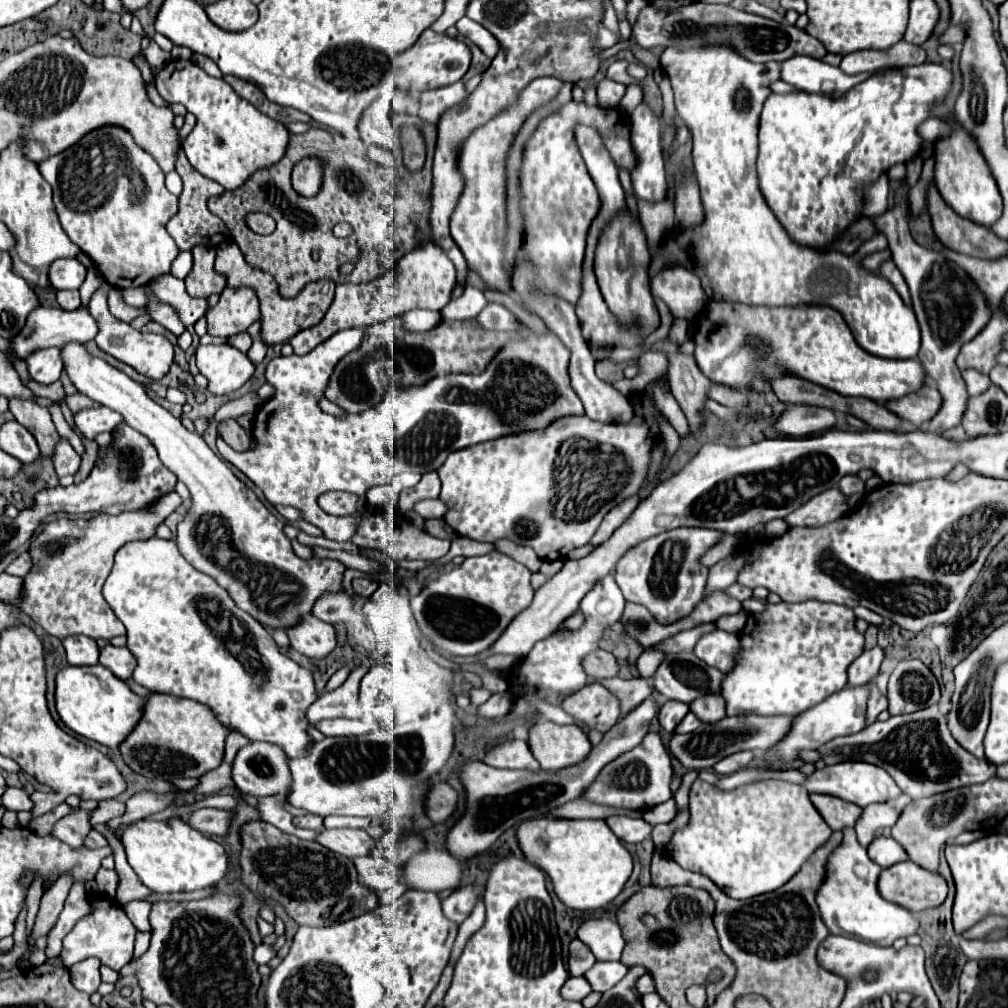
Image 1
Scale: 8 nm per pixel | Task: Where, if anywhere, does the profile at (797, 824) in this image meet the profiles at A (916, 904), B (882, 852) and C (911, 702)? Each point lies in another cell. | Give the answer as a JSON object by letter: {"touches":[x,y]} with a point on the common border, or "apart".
{"A":"apart","B":"apart","C":"apart"}

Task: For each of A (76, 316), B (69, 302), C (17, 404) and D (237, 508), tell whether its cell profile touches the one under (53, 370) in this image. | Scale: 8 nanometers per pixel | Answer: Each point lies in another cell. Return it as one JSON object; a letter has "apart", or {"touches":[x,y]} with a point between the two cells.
{"A":{"touches":[42,349]},"B":"apart","C":"apart","D":{"touches":[59,357]}}

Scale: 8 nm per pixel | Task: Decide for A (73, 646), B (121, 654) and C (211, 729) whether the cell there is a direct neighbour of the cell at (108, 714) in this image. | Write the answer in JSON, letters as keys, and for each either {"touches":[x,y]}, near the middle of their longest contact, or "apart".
{"A":{"touches":[82,665]},"B":{"touches":[111,671]},"C":{"touches":[134,726]}}

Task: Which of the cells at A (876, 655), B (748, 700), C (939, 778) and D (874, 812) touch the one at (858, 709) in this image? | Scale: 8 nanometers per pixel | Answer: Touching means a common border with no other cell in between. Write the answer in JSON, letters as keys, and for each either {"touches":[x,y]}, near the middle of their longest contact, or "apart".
{"A":{"touches":[861,685]},"B":{"touches":[822,701]},"C":{"touches":[842,735]},"D":"apart"}

